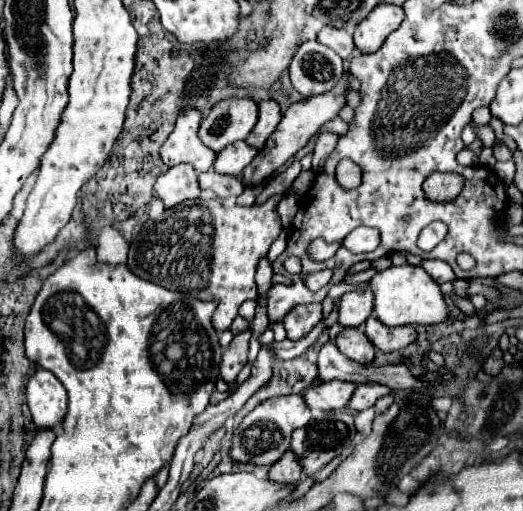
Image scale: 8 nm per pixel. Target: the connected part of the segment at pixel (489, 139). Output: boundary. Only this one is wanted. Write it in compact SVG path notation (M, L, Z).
M471 122L471 125L473 125L473 128L475 129L477 138L481 140L484 146L492 147L492 145L495 144L495 134L489 124L475 125L475 123Z

